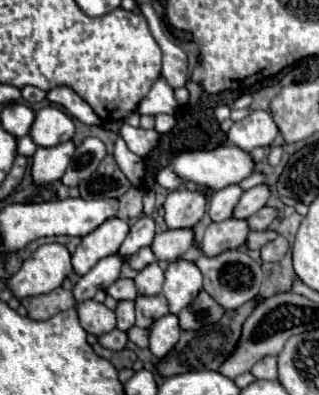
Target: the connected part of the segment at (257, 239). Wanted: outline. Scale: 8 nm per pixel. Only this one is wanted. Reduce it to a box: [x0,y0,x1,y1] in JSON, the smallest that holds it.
[246,231,276,249]

